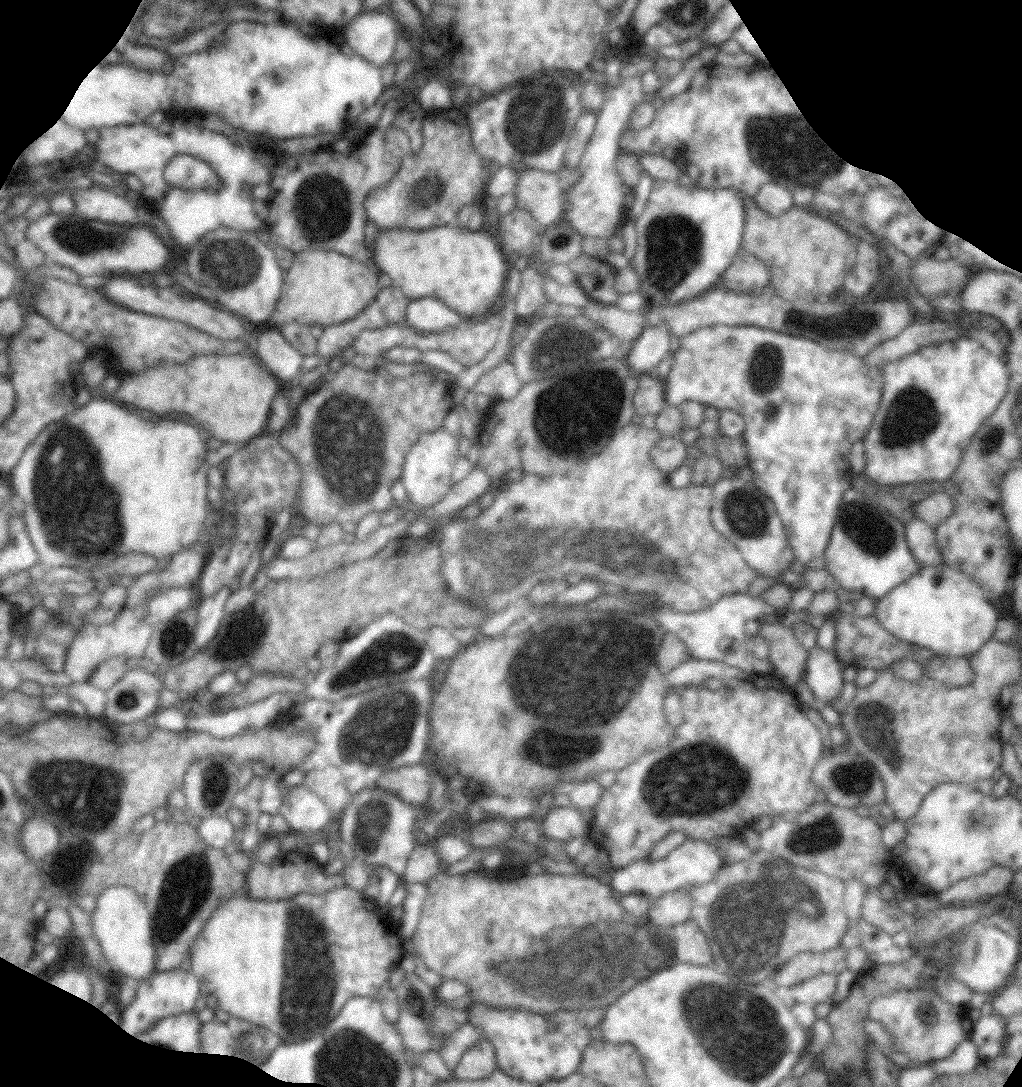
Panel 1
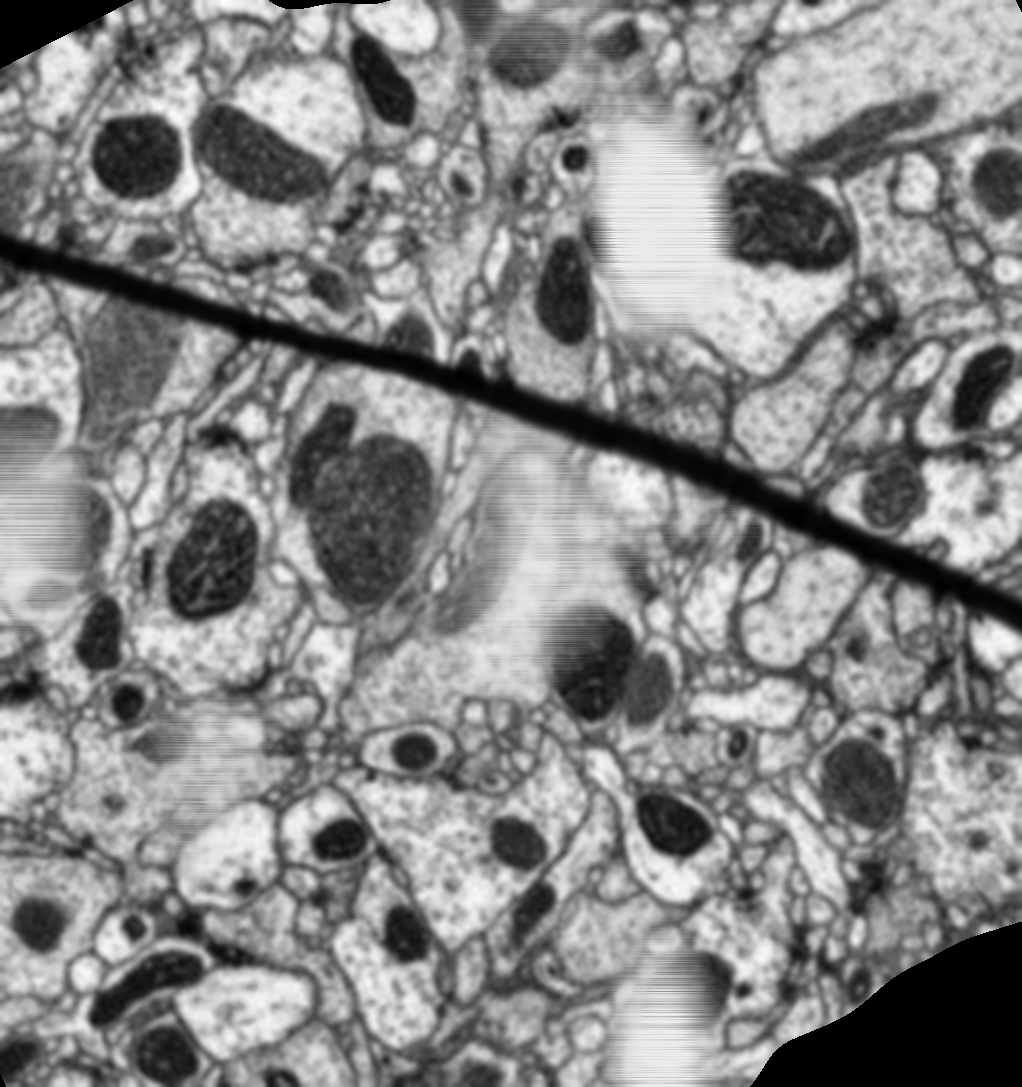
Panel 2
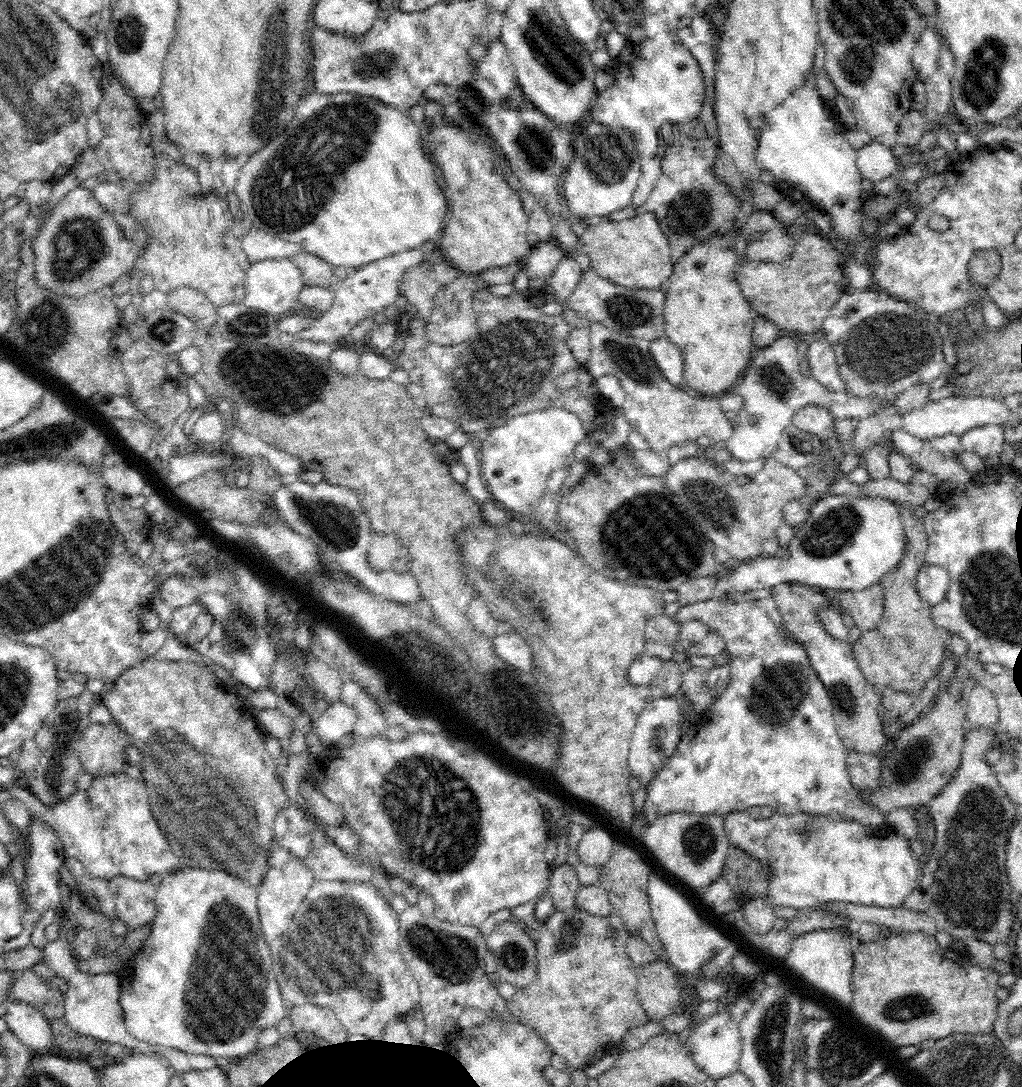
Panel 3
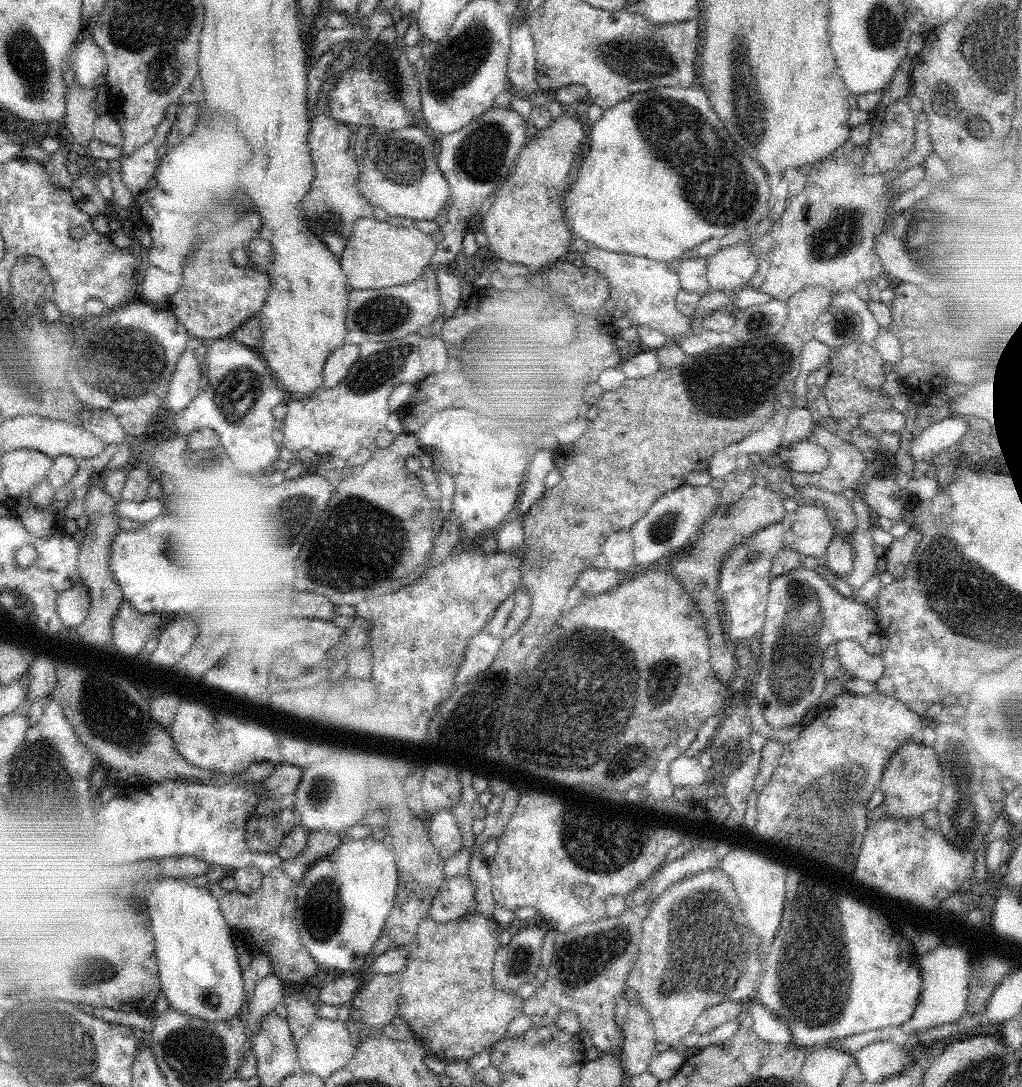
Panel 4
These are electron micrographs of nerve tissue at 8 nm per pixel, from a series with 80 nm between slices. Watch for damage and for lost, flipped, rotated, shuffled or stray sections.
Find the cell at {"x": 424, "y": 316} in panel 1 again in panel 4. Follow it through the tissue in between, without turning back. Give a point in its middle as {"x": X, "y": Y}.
{"x": 334, "y": 369}

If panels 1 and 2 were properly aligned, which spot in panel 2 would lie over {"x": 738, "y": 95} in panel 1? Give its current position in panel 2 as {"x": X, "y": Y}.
{"x": 769, "y": 969}

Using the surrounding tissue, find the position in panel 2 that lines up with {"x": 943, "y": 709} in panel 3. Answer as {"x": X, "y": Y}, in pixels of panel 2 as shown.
{"x": 561, "y": 1003}

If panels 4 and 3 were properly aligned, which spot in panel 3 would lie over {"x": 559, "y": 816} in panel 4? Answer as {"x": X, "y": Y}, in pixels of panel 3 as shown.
{"x": 488, "y": 822}

